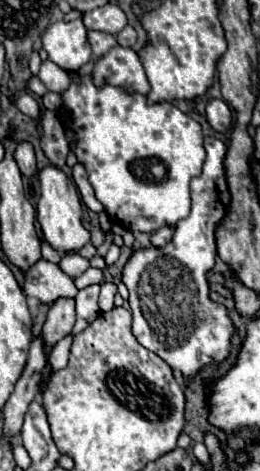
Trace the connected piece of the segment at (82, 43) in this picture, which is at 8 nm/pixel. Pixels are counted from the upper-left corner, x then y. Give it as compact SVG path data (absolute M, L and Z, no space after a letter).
M81 19L71 23L53 23L43 35L43 49L47 51L49 59L67 73L77 73L79 67L91 59L87 29Z

